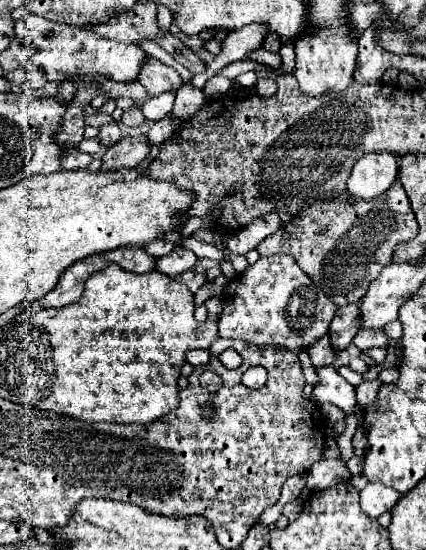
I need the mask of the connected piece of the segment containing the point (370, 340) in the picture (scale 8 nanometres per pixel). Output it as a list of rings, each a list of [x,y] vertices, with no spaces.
[[[361,328],[353,340],[353,344],[361,350],[379,346],[379,348],[387,348],[389,346],[389,336],[383,330],[373,328]]]

